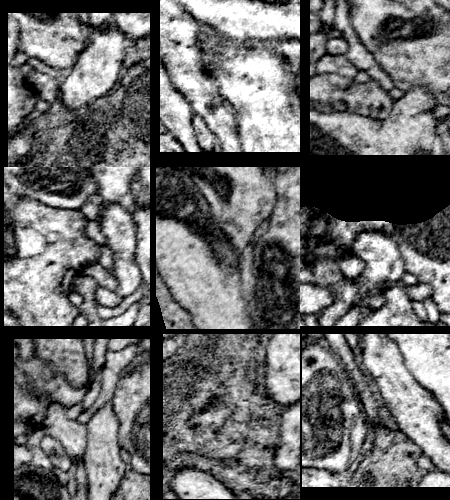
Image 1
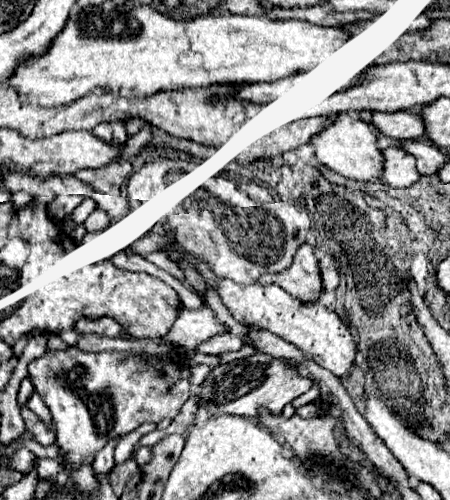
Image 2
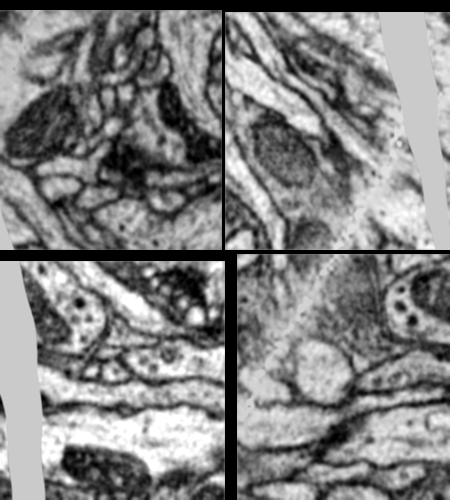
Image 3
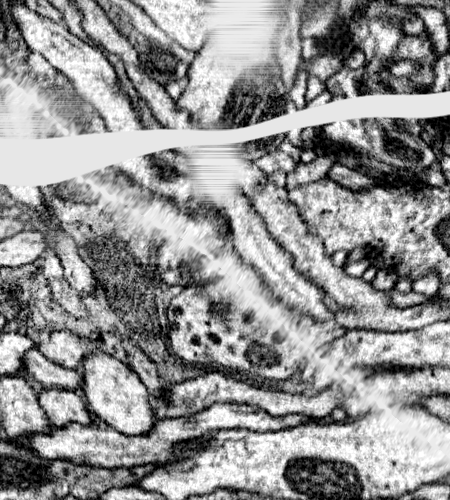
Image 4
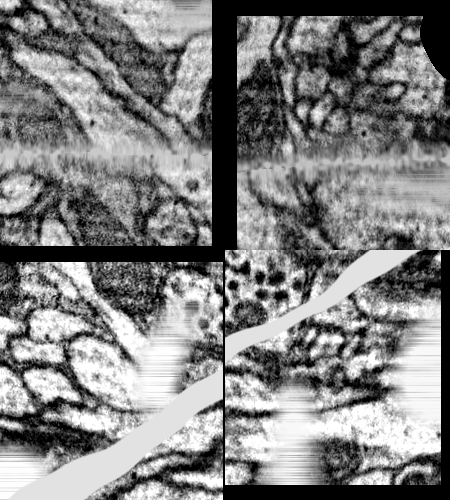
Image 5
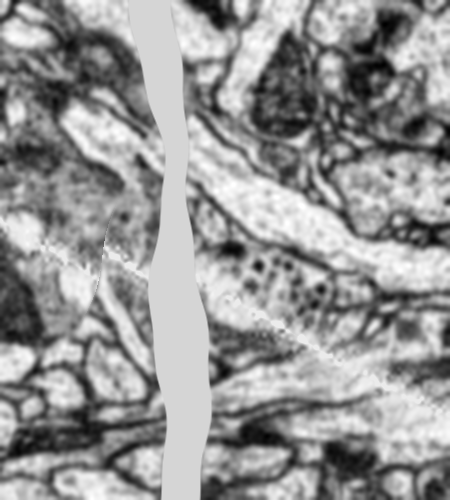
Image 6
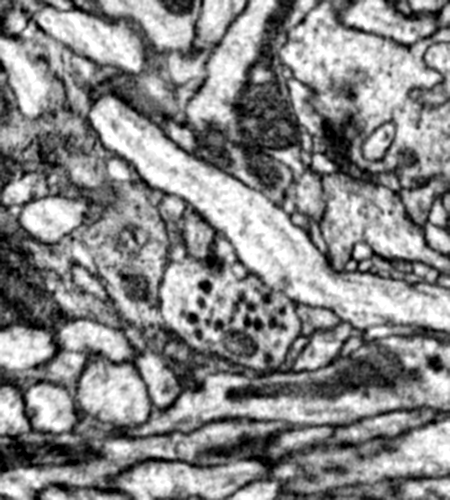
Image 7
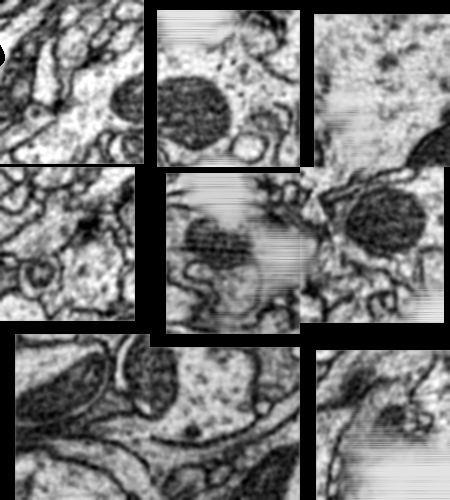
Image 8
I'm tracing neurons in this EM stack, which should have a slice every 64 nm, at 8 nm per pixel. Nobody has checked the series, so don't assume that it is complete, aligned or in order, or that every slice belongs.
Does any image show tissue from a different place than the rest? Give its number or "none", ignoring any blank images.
8

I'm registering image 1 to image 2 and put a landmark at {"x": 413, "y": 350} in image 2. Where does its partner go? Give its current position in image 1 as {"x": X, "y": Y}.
{"x": 120, "y": 151}

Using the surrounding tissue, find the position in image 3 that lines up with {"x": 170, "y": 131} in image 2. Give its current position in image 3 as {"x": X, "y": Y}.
{"x": 53, "y": 370}

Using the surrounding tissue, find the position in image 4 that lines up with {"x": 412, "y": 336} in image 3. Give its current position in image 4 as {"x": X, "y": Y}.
{"x": 200, "y": 355}

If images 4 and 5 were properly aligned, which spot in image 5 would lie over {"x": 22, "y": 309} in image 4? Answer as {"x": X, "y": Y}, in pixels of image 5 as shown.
{"x": 0, "y": 286}

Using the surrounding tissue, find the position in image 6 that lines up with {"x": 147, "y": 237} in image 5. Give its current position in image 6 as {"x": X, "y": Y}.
{"x": 145, "y": 240}

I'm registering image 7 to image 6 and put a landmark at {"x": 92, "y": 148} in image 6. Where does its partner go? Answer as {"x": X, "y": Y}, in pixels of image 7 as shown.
{"x": 109, "y": 138}

